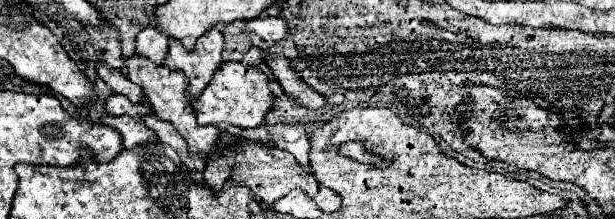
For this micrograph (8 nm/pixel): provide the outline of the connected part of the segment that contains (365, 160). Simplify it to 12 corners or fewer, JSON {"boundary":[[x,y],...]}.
{"boundary":[[346,142],[338,154],[362,164],[390,164],[366,150],[364,142]]}

